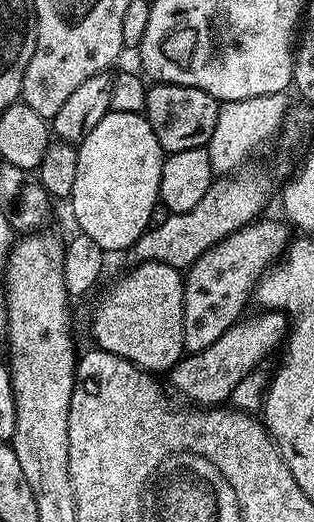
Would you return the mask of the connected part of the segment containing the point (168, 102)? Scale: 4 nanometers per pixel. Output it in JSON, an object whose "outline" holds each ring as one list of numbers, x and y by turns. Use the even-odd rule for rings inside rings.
{"outline":[[166,81,153,83,145,90,143,116,151,123,155,139,159,139,166,154,206,148,215,132,215,119,219,119,221,105,211,94,186,85,172,85]]}

